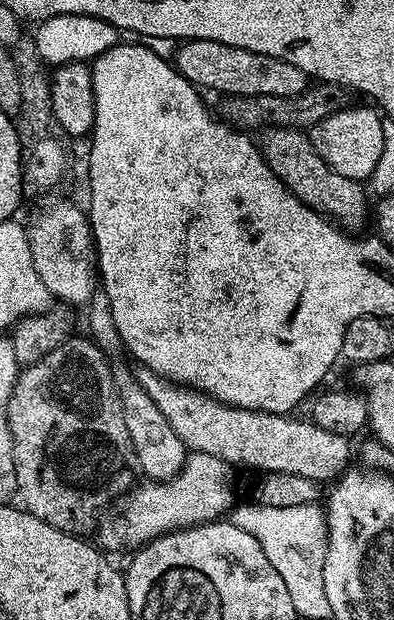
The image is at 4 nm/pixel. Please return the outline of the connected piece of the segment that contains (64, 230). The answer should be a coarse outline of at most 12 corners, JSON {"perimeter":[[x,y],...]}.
{"perimeter":[[58,201],[28,236],[34,270],[70,307],[96,292],[87,214]]}

